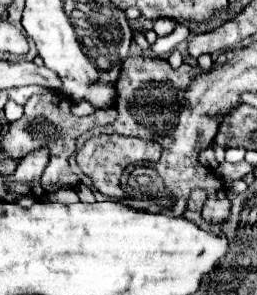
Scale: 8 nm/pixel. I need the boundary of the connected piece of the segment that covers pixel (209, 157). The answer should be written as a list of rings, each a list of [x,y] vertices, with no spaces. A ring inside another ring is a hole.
[[[212,146],[208,147],[208,149],[205,149],[200,153],[199,161],[206,168],[209,168],[212,170],[215,170],[219,166],[219,163],[215,158],[215,154]]]

